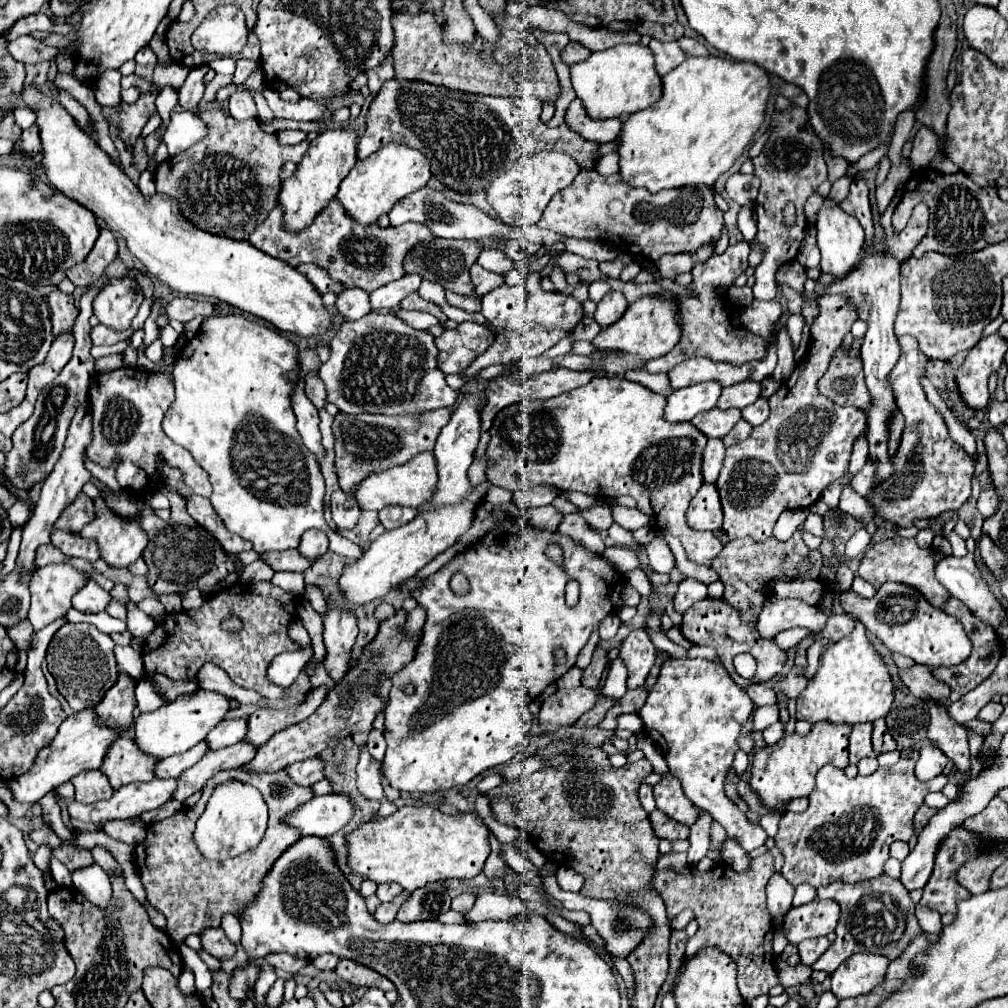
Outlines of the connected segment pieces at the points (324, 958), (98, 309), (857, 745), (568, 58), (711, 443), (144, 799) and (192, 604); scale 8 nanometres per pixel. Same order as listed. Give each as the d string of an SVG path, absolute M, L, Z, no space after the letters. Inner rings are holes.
M323 954L319 955L317 959L313 959L313 965L315 965L319 971L334 970L338 961L339 957L336 955Z
M111 279L93 301L95 317L109 329L127 331L143 303L143 293L133 279Z
M859 723L849 735L849 763L857 765L863 757L877 757L871 747L871 723Z
M569 41L569 43L565 45L565 49L561 51L561 59L563 59L567 65L587 59L587 55L589 55L589 51L587 51L581 43L575 43L575 41Z
M709 439L707 447L703 451L703 461L701 461L701 475L705 483L715 483L717 475L721 471L725 457L725 445L721 439Z
M153 779L147 783L131 783L125 787L119 787L105 801L97 801L91 805L71 801L69 803L69 815L71 815L71 819L77 819L81 823L105 823L111 819L131 819L131 817L139 817L143 811L151 811L151 809L161 807L165 801L169 801L173 789L175 789L175 779Z
M193 587L181 594L182 608L185 610L197 609L203 605L208 595Z

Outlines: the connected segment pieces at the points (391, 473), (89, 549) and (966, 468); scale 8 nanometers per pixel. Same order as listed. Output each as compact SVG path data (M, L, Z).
M425 451L403 465L389 467L385 471L377 471L377 473L369 475L367 479L363 479L359 483L353 497L359 503L359 507L367 509L367 511L381 511L383 507L389 507L389 505L403 505L403 507L417 509L431 499L431 495L435 493L435 485L437 485L435 457L429 451Z
M53 531L51 533L51 541L65 555L81 557L81 559L87 559L87 561L97 561L99 559L97 543L95 541L89 541L89 539L83 539L81 535L67 533L67 531Z
M911 335L897 339L901 343L901 355L891 373L891 385L897 407L905 417L905 431L899 451L891 457L895 473L877 487L871 507L875 509L875 517L879 521L909 527L913 525L913 519L939 517L945 511L957 511L971 495L975 461L949 437L941 413L925 399L919 375L925 371L929 359L917 347L917 339Z

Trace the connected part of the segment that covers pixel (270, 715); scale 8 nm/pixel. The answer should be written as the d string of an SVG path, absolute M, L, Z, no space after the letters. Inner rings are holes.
M311 689L307 693L307 699L303 705L299 707L287 707L287 709L257 709L249 721L247 721L247 735L245 735L245 743L253 743L253 747L261 747L261 739L271 739L277 731L301 723L303 719L307 719L325 699L325 689Z

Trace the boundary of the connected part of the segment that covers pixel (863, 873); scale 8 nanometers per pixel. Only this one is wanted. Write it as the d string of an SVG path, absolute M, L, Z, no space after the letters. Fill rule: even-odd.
M903 749L901 759L893 767L879 767L869 777L855 777L849 779L841 769L833 765L825 765L817 773L815 791L809 795L809 809L805 813L785 813L779 823L779 833L775 837L777 847L781 849L785 863L781 875L793 885L809 883L815 889L841 879L845 883L857 883L871 877L879 877L885 873L885 861L889 859L889 847L893 841L909 841L915 835L913 817L915 811L923 805L923 799L931 791L941 791L947 783L945 775L939 775L931 781L919 781L913 773L917 763L919 751L917 749Z

